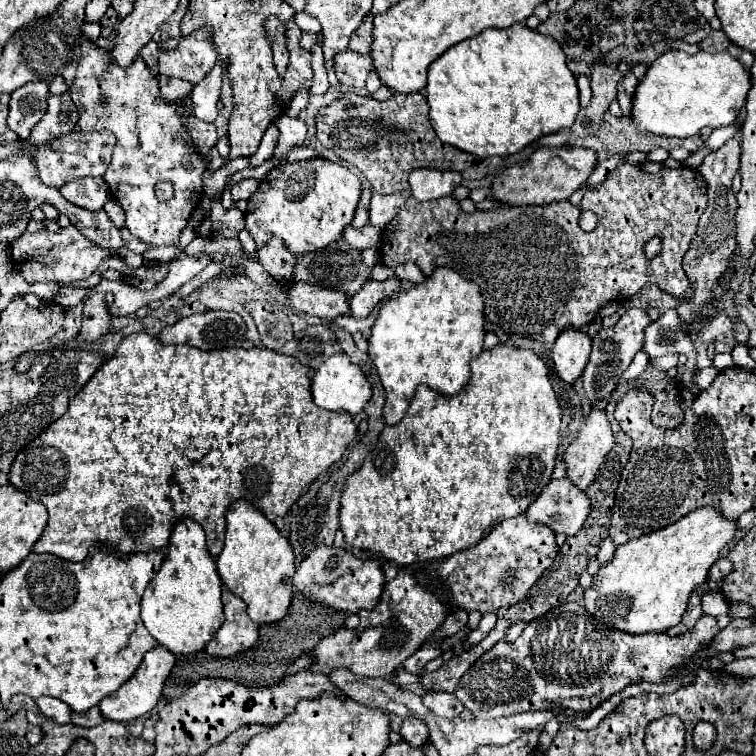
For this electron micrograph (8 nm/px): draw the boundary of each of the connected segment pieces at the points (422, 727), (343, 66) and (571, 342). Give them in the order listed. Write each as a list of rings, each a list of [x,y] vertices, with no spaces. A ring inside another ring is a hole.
[[[408,717],[402,725],[402,739],[404,741],[410,741],[414,747],[426,743],[430,737],[430,731],[428,731],[428,725],[418,719],[418,717]]]
[[[346,51],[334,57],[334,67],[336,67],[336,77],[342,85],[364,87],[366,77],[374,65],[370,55],[358,55],[354,51]]]
[[[566,327],[556,337],[552,349],[552,361],[558,377],[566,383],[574,383],[584,371],[590,351],[592,351],[592,339],[580,329]]]

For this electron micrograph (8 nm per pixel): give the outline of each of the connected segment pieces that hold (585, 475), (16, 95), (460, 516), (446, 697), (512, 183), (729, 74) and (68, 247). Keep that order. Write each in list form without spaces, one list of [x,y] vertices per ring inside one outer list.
[[[592,409],[586,425],[580,429],[578,439],[566,449],[564,461],[568,477],[582,489],[586,489],[594,477],[604,457],[614,447],[614,433],[604,409]]]
[[[42,81],[26,83],[12,93],[8,125],[12,131],[18,133],[20,139],[26,139],[34,129],[34,125],[44,117],[46,99],[48,99],[48,85]]]
[[[496,345],[488,351],[482,351],[480,357],[472,359],[472,377],[468,385],[458,395],[440,395],[436,391],[430,391],[428,385],[418,385],[416,395],[404,415],[404,419],[398,425],[386,425],[380,433],[376,451],[372,451],[364,465],[352,473],[346,479],[344,491],[342,491],[342,507],[340,507],[340,527],[344,531],[346,541],[354,549],[368,549],[374,553],[380,553],[382,557],[396,561],[398,565],[414,565],[414,563],[426,563],[442,557],[450,557],[458,551],[474,547],[480,539],[484,539],[498,523],[504,519],[510,519],[514,515],[520,515],[528,509],[528,505],[540,495],[540,491],[550,483],[552,469],[554,469],[554,457],[558,449],[558,435],[560,435],[560,401],[552,389],[552,381],[548,375],[546,363],[536,355],[530,353],[530,349],[518,349],[512,345]]]
[[[428,693],[422,697],[422,701],[438,717],[460,717],[460,713],[464,711],[464,705],[456,699],[454,693]]]
[[[540,147],[528,161],[508,167],[492,183],[492,197],[506,205],[548,205],[554,201],[566,201],[576,189],[580,189],[592,175],[598,163],[598,155],[584,147]]]
[[[668,51],[660,55],[646,71],[644,79],[638,81],[636,93],[630,109],[630,123],[642,131],[650,131],[660,137],[694,137],[704,127],[724,127],[734,123],[736,115],[746,103],[746,93],[750,89],[750,73],[726,53],[706,53],[688,55],[684,51]]]
[[[68,225],[56,233],[52,233],[48,229],[42,229],[38,233],[24,231],[24,235],[20,235],[18,239],[14,239],[10,243],[10,255],[12,255],[12,263],[16,265],[18,273],[28,283],[54,281],[58,285],[70,285],[76,281],[86,281],[98,269],[98,265],[102,261],[106,261],[108,257],[114,255],[114,251],[98,247],[96,243],[86,239],[82,235],[82,231],[78,231],[78,227]]]

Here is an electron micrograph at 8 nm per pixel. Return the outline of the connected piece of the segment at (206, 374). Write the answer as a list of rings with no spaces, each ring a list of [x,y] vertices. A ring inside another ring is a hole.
[[[132,333],[122,339],[114,357],[106,359],[98,371],[90,377],[86,387],[70,399],[68,411],[50,425],[38,439],[26,445],[18,459],[10,469],[10,483],[18,481],[18,487],[24,489],[32,499],[38,499],[48,509],[48,525],[34,543],[34,553],[52,553],[68,561],[84,561],[88,549],[94,545],[114,545],[122,553],[136,553],[136,551],[164,551],[168,547],[168,535],[172,531],[172,523],[180,517],[196,519],[202,529],[206,531],[208,551],[216,557],[224,547],[224,533],[226,533],[226,509],[236,499],[248,499],[254,507],[262,509],[264,515],[274,521],[276,517],[284,517],[288,509],[298,501],[302,489],[310,485],[320,473],[324,473],[332,463],[336,463],[350,441],[356,439],[358,425],[354,423],[352,415],[346,411],[322,411],[314,405],[310,395],[310,369],[298,359],[276,353],[264,347],[252,349],[212,349],[202,351],[190,345],[164,345],[158,337],[148,333]]]

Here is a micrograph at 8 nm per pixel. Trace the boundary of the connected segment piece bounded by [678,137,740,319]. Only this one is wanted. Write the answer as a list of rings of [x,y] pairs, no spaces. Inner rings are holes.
[[[732,137],[718,151],[710,153],[698,169],[708,185],[708,207],[700,217],[696,237],[690,243],[690,249],[682,261],[688,279],[692,283],[696,283],[696,291],[688,303],[678,305],[680,319],[690,319],[688,313],[694,311],[694,303],[702,303],[702,299],[706,299],[706,291],[710,291],[710,283],[714,283],[714,279],[718,279],[718,275],[722,275],[722,271],[726,269],[726,259],[730,257],[730,251],[734,251],[736,197],[732,191],[732,177],[738,171],[738,157],[740,157],[740,141],[736,137]]]

